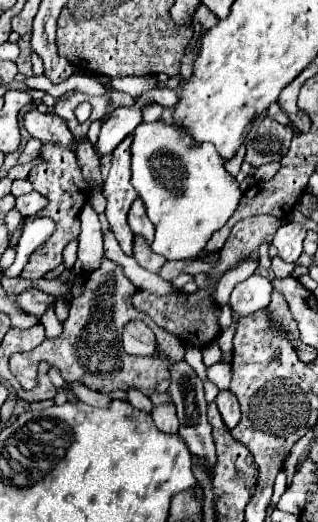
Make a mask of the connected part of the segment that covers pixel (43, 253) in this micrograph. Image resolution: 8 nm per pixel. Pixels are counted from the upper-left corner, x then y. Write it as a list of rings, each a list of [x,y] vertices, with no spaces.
[[[49,143],[49,145],[43,145],[41,157],[45,159],[45,163],[35,165],[31,169],[29,181],[33,183],[35,191],[39,191],[41,195],[45,195],[49,199],[49,205],[43,209],[41,215],[51,217],[57,223],[57,231],[53,233],[53,237],[45,245],[41,245],[41,251],[31,255],[29,265],[21,273],[21,277],[25,277],[25,279],[37,279],[37,277],[45,275],[45,265],[49,269],[53,269],[61,263],[61,251],[71,239],[77,237],[77,215],[89,199],[89,187],[85,187],[85,179],[81,175],[81,169],[79,169],[79,163],[77,163],[73,151],[69,151],[65,147],[53,147]]]

